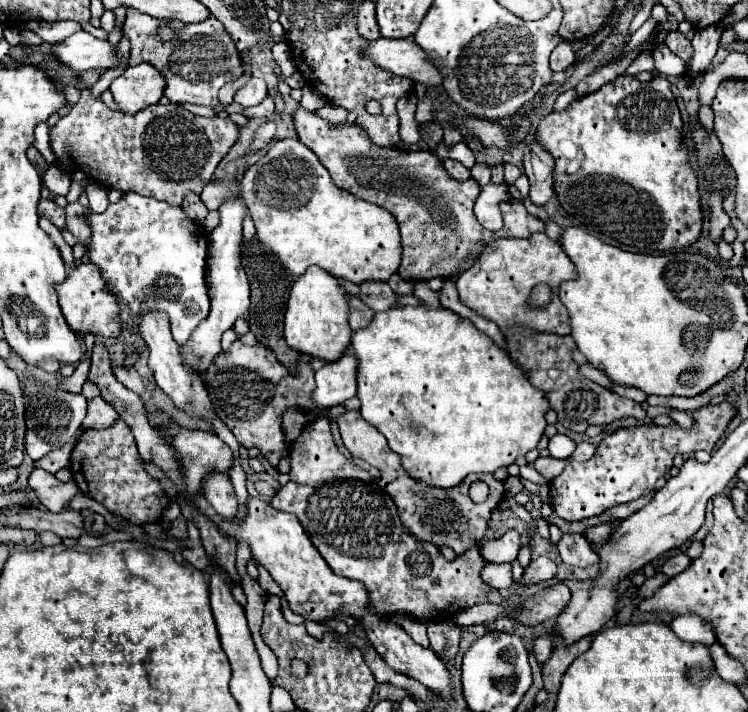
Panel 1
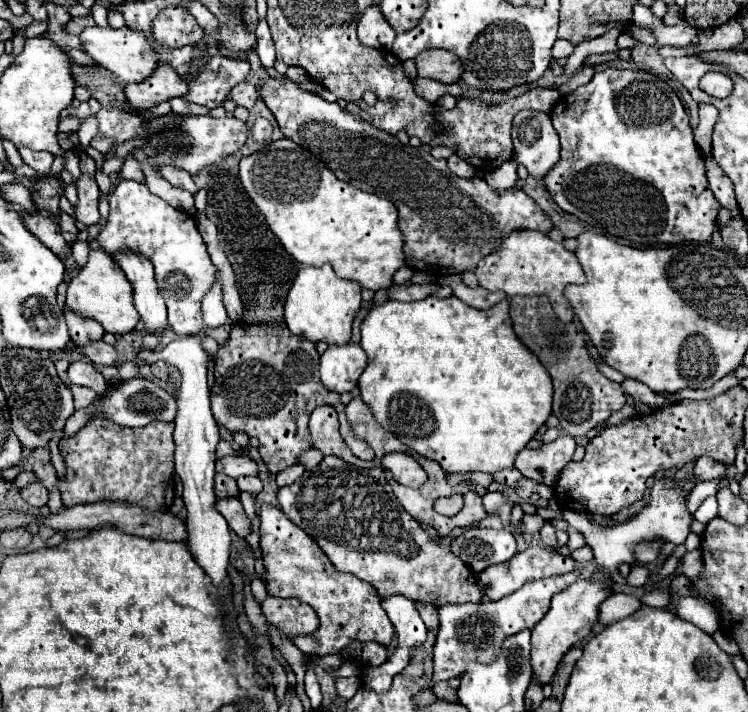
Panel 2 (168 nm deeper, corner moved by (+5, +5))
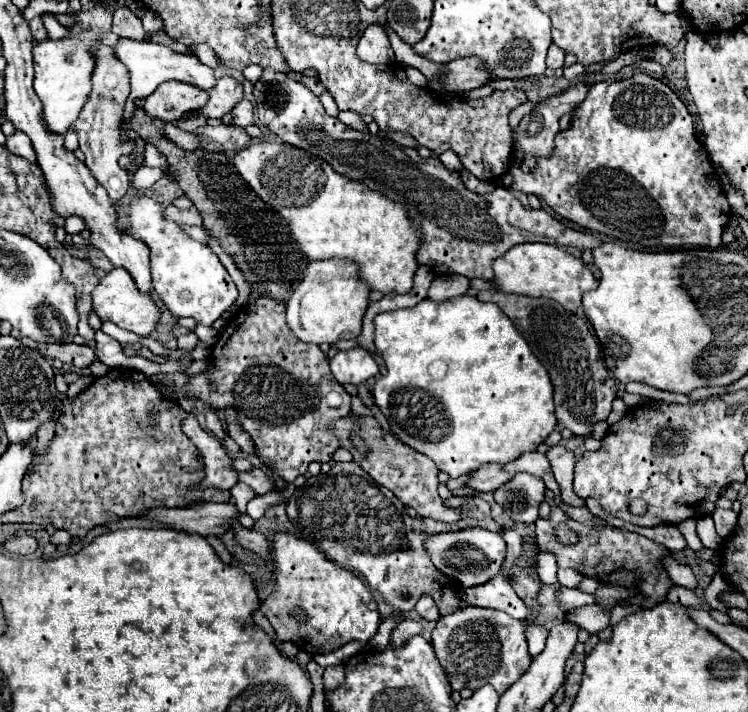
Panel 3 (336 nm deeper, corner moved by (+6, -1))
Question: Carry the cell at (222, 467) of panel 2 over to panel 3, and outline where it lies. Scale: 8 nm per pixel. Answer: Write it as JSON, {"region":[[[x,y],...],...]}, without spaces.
{"region":[[[255,468],[251,472],[241,472],[241,480],[251,486],[255,490],[255,494],[267,494],[271,490],[275,490],[275,482],[261,470],[261,468]]]}

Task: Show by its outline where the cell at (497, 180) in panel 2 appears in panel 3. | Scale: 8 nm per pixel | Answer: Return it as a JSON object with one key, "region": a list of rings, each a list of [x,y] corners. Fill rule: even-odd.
{"region":[[[635,72],[621,80],[603,80],[591,86],[585,102],[573,112],[573,124],[555,136],[555,152],[543,160],[537,160],[535,170],[523,174],[519,168],[511,168],[513,190],[535,194],[559,216],[625,240],[641,244],[643,248],[719,248],[721,234],[731,218],[729,202],[721,190],[719,174],[709,162],[703,144],[695,138],[693,118],[679,96],[661,80],[649,74]],[[627,208],[643,208],[645,216],[627,222],[623,218]]]}

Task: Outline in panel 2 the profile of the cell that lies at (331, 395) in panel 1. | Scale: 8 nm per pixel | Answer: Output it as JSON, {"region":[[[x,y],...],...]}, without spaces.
{"region":[[[360,344],[330,346],[320,356],[320,382],[330,392],[350,392],[366,368],[366,356]]]}

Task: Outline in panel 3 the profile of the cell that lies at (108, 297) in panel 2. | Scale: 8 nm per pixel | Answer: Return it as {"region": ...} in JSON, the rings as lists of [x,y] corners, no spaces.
{"region":[[[115,268],[107,272],[105,278],[101,278],[97,288],[93,290],[93,308],[101,320],[111,320],[119,328],[129,330],[137,336],[149,336],[157,328],[161,318],[161,310],[151,298],[151,294],[143,296],[143,292],[139,292],[139,288],[135,286],[135,280],[131,278],[131,274],[123,268]]]}

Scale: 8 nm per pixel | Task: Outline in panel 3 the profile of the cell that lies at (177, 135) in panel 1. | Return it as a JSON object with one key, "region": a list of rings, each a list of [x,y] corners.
{"region":[[[209,126],[195,132],[201,138],[201,146],[207,151],[236,152],[249,146],[249,134],[239,126]]]}

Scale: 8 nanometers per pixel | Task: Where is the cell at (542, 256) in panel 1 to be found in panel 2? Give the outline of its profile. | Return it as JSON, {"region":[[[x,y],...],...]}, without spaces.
{"region":[[[516,230],[508,238],[504,238],[502,248],[488,254],[480,266],[476,268],[476,276],[482,288],[490,292],[504,292],[508,298],[512,296],[538,296],[548,294],[552,300],[552,306],[556,308],[556,316],[564,324],[572,322],[572,308],[568,300],[564,298],[564,286],[566,284],[582,284],[584,272],[580,264],[576,262],[576,256],[568,252],[560,242],[554,242],[544,232],[532,232],[532,230]]]}

